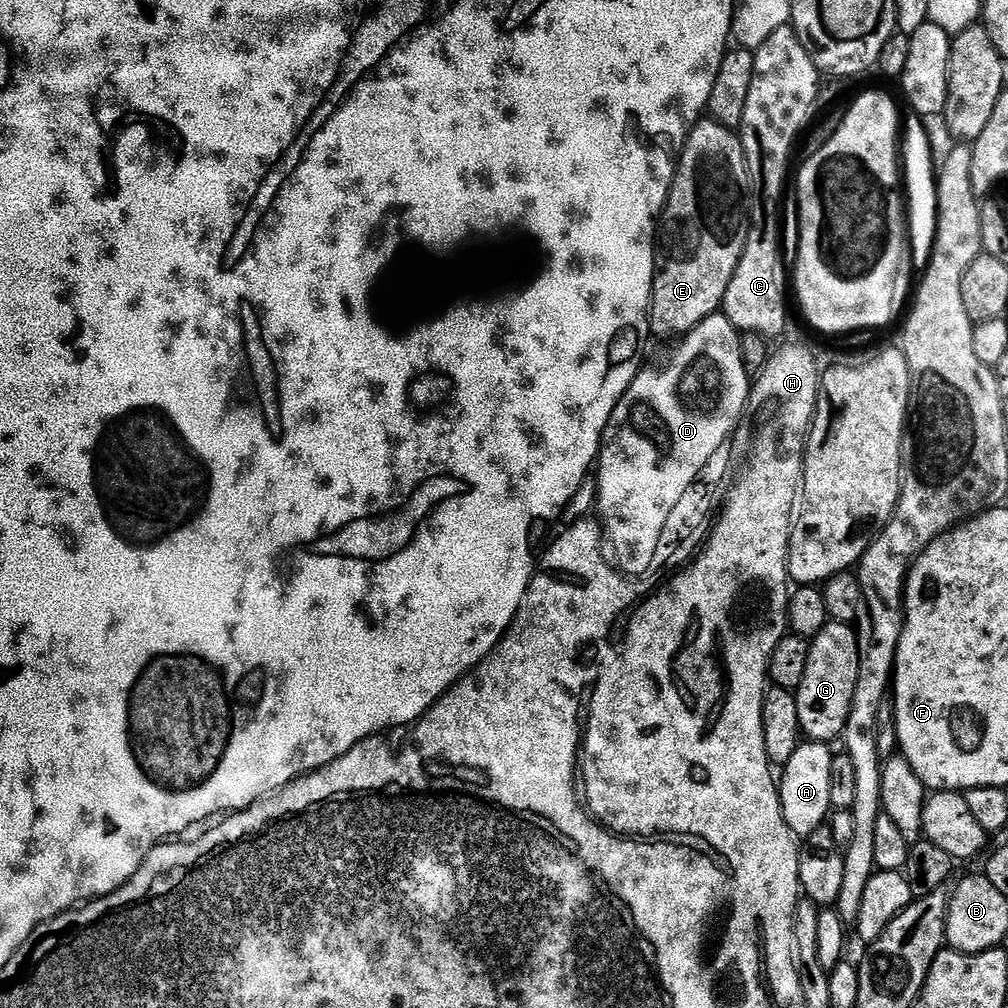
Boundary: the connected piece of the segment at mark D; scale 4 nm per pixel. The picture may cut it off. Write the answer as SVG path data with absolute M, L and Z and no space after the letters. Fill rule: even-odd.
M723 314L706 318L679 341L680 349L660 373L648 366L636 375L606 426L598 457L598 516L602 525L612 533L614 546L620 549L621 560L627 568L640 568L640 564L644 564L640 552L644 552L644 556L652 552L652 544L656 544L656 528L664 524L668 508L680 500L680 492L684 492L688 480L700 472L700 464L721 455L723 448L720 447L731 438L744 412L746 416L749 411L750 377L742 362L740 338L741 333ZM644 424L652 440L644 440Z

